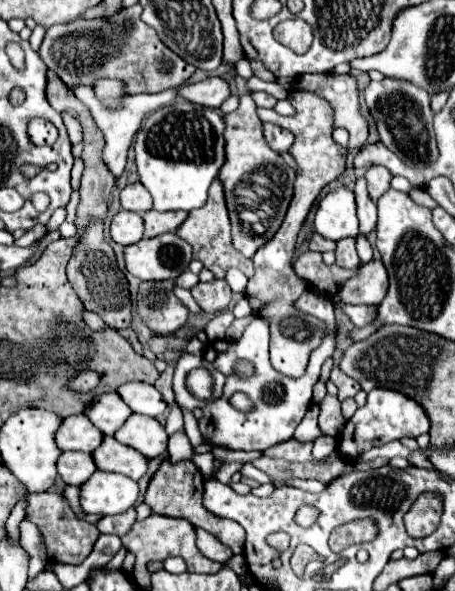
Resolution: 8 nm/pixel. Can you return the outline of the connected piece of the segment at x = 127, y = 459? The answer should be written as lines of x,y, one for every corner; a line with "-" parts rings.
104,437
92,453
92,459
98,469
122,473
134,481
138,481
148,467
148,459
142,453
118,443
114,437

